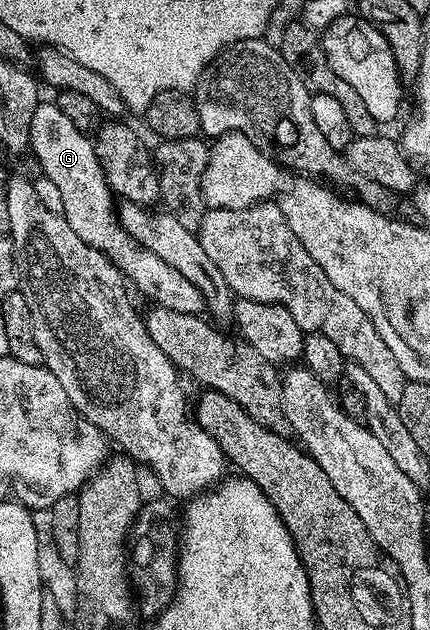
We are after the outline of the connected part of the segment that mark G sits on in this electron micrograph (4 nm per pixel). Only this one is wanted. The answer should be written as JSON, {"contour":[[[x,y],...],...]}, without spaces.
{"contour":[[[54,102],[37,104],[34,110],[34,118],[30,122],[30,138],[28,142],[31,155],[36,155],[37,162],[44,167],[41,168],[43,175],[49,176],[54,182],[54,186],[58,186],[58,191],[62,194],[64,221],[68,223],[70,230],[74,230],[74,234],[78,234],[78,238],[82,238],[82,242],[86,242],[91,248],[101,252],[120,271],[125,281],[135,291],[137,288],[146,299],[153,300],[151,303],[155,307],[174,310],[178,314],[190,314],[191,316],[201,315],[205,311],[205,300],[202,294],[199,293],[197,286],[194,286],[178,270],[167,265],[153,250],[148,250],[146,246],[140,245],[121,226],[117,216],[118,204],[114,199],[112,187],[104,176],[100,159],[96,153],[95,143],[87,133],[80,131],[77,126],[74,126],[74,123],[70,122],[70,119]]]}

